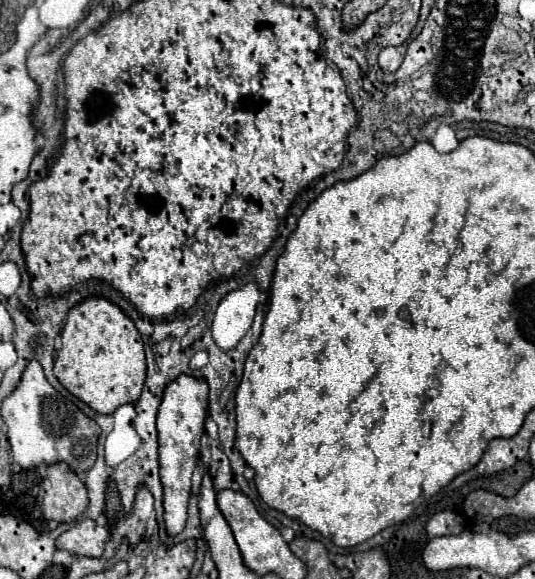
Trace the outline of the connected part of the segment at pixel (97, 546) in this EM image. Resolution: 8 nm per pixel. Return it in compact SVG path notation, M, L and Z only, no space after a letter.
M83 519L75 523L69 531L59 535L57 549L69 551L71 555L83 557L101 557L105 543L109 541L109 529L99 527L93 519Z

